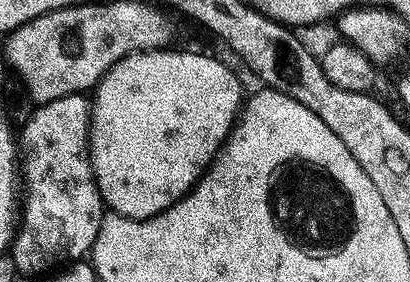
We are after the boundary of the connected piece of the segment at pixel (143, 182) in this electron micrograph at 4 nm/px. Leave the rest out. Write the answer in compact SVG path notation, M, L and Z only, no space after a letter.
M158 50L155 52L136 52L134 56L123 58L114 66L95 89L92 97L93 106L93 133L89 139L89 146L93 150L93 173L105 200L106 209L110 213L126 216L132 220L150 220L163 214L169 208L189 195L196 188L202 176L212 169L222 148L229 141L233 129L237 127L238 119L243 111L243 96L241 100L241 84L237 76L225 64L212 60L209 56L196 56L193 52L173 52L174 50Z

